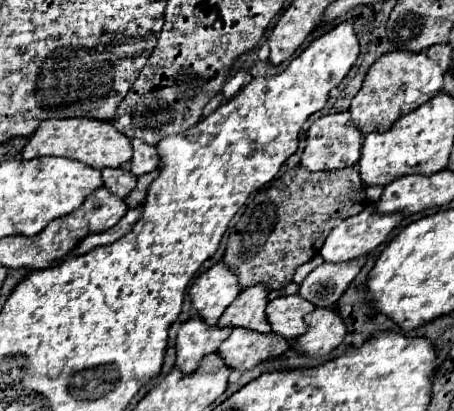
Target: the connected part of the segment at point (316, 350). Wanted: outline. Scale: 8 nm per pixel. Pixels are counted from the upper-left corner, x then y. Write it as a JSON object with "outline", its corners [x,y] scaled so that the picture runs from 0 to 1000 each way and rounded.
{"outline":[[[692,752],[670,766],[670,781],[678,786],[678,805],[652,825],[652,839],[678,864],[714,864],[762,820],[762,786],[736,752]]]}

